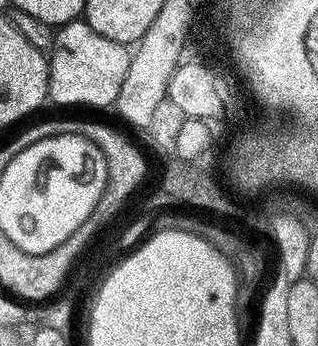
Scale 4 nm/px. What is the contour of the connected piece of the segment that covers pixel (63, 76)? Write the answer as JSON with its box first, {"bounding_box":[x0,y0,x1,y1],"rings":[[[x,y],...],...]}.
{"bounding_box":[48,17,131,107],"rings":[[[78,17],[66,23],[56,32],[56,46],[48,56],[49,60],[49,99],[61,107],[109,107],[116,104],[123,89],[123,77],[127,77],[131,51],[126,44],[107,41],[100,33],[95,33],[84,18]]]}

